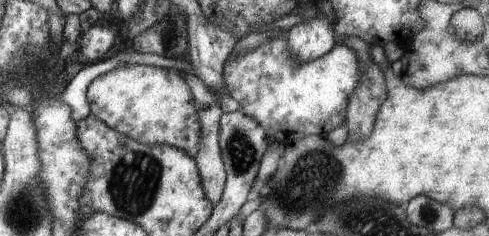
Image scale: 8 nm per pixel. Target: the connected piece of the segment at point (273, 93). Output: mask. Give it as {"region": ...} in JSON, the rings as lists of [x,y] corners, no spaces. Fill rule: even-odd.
{"region":[[[281,36],[264,42],[245,54],[234,54],[224,62],[223,79],[229,96],[241,103],[242,113],[253,117],[263,128],[269,143],[291,144],[309,135],[326,136],[346,123],[347,105],[360,85],[361,63],[356,50],[337,45],[326,56],[298,62]]]}

